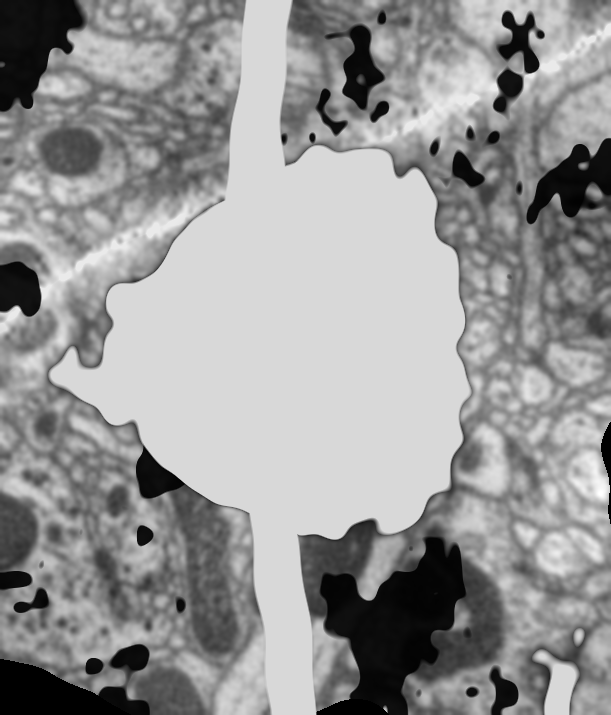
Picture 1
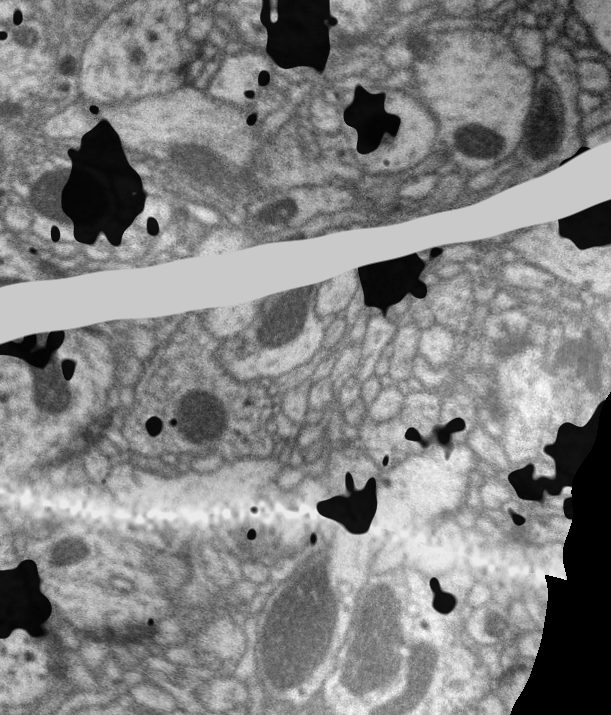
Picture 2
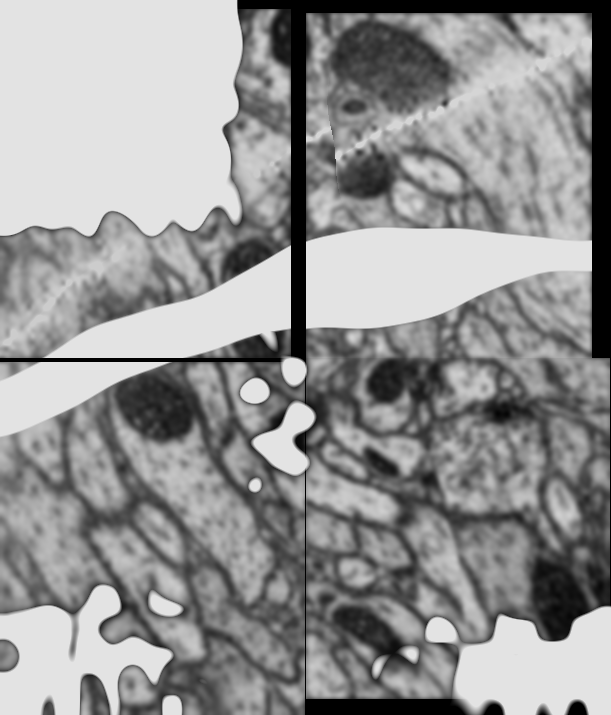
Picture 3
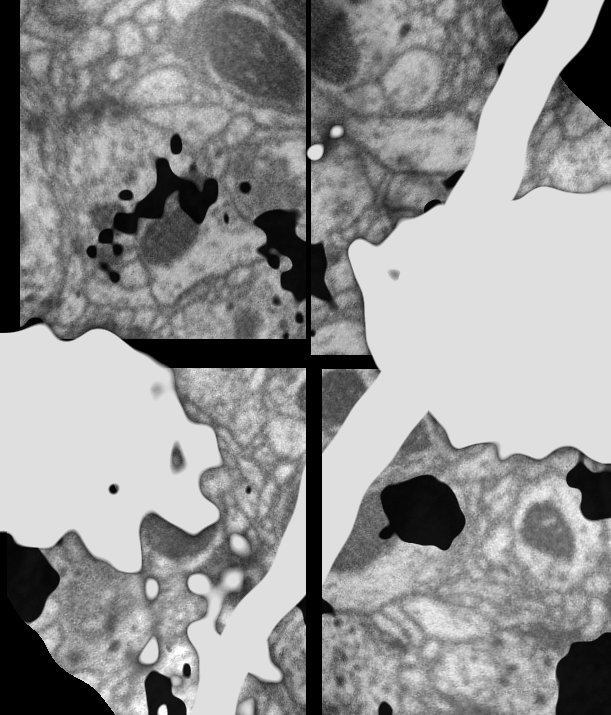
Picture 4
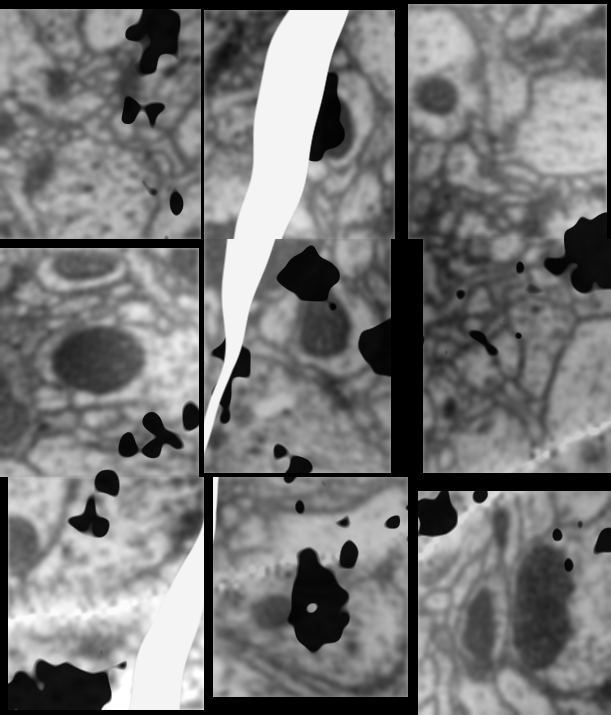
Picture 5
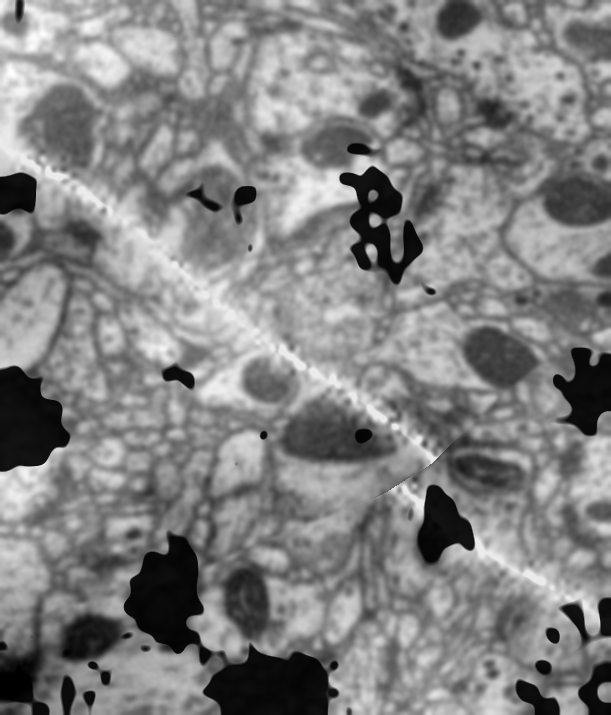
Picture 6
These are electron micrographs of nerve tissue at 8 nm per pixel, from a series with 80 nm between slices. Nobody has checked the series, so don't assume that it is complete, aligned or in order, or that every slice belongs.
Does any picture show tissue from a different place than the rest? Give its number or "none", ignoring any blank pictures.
3

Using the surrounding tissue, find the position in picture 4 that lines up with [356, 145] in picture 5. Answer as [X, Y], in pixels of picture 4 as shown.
[553, 497]

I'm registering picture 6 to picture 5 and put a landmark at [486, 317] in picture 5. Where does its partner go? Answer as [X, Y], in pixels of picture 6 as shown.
[134, 383]

